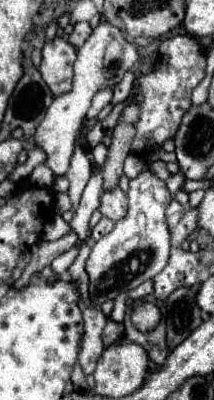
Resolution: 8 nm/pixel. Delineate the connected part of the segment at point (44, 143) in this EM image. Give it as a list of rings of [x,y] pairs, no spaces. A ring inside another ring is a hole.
[[[100,22],[92,36],[78,48],[78,58],[74,62],[74,82],[72,82],[72,90],[58,96],[52,106],[46,110],[46,116],[44,120],[40,122],[40,126],[36,128],[36,134],[34,134],[34,144],[44,150],[46,154],[46,166],[52,170],[54,178],[58,176],[64,176],[66,170],[68,170],[68,164],[70,164],[70,158],[72,158],[72,150],[74,150],[74,138],[76,138],[76,132],[82,124],[82,118],[86,116],[88,108],[90,108],[90,102],[94,98],[94,94],[100,90],[100,88],[114,88],[120,78],[136,64],[138,60],[138,48],[124,40],[124,34],[120,32],[120,28],[112,26],[110,22]],[[110,46],[118,46],[118,56],[114,58],[114,62],[108,62],[108,48]]]

